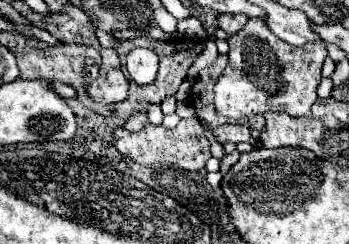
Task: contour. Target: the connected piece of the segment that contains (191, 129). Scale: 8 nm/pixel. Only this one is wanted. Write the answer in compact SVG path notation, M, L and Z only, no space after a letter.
M197 117L181 119L175 129L165 129L163 125L159 125L159 127L147 125L145 131L141 131L141 133L129 133L125 127L121 127L115 131L115 139L117 139L117 149L123 155L127 155L143 165L169 165L176 169L198 172L205 168L207 159L211 157L209 141L207 141L203 125L199 123Z

